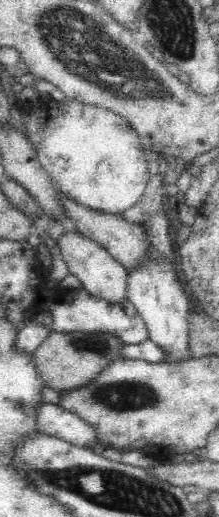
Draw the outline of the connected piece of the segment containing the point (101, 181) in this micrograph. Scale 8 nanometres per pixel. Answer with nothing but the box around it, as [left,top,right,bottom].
[17,94,151,215]

